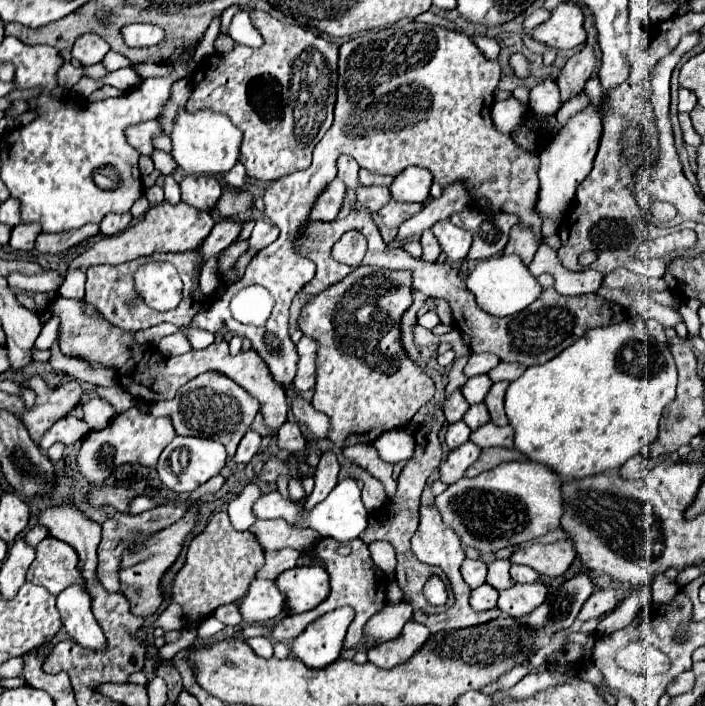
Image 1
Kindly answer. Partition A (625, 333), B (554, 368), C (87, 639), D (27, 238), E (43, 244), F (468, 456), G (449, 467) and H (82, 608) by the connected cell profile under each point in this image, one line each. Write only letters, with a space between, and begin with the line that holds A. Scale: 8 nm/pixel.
A B
C H
D
E
F G

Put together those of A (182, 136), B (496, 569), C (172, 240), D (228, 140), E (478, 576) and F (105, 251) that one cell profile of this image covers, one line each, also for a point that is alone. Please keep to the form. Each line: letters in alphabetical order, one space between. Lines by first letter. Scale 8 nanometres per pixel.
A D
B
C F
E

